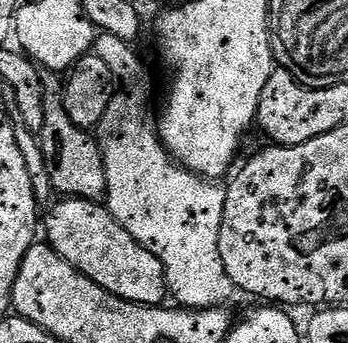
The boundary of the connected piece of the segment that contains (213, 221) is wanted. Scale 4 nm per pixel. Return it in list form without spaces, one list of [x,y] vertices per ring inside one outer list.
[[[105,33],[95,38],[92,48],[100,61],[108,61],[116,80],[112,101],[108,101],[108,109],[96,128],[107,173],[104,206],[148,253],[160,257],[169,298],[177,306],[192,311],[221,307],[236,295],[232,277],[220,261],[220,221],[224,217],[226,187],[194,175],[170,156],[158,136],[155,116],[150,116],[150,71],[134,49],[120,37]]]

